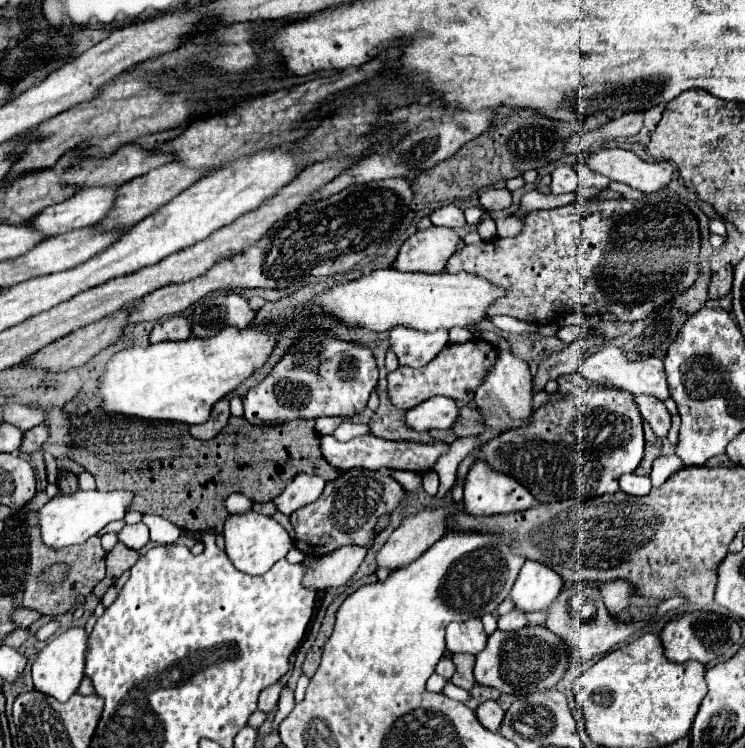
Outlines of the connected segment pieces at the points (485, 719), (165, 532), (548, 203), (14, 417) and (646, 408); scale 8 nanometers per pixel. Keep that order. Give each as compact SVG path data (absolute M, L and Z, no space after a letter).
M488 700L488 702L482 702L476 708L476 716L478 716L478 720L484 728L488 728L492 732L498 732L500 724L502 724L502 718L504 718L504 710L500 708L500 704L496 700Z
M142 516L142 522L150 528L150 540L156 544L174 544L182 530L162 516Z
M532 190L532 192L526 192L522 196L522 204L520 208L524 212L530 212L530 210L544 210L544 208L560 208L564 204L570 204L570 202L576 202L576 194L542 194L538 190Z
M14 402L4 404L4 422L16 424L20 430L30 430L44 422L44 412L34 410L32 406L18 406Z
M636 396L636 404L638 404L638 410L640 410L642 418L654 430L654 434L658 438L666 438L672 422L670 422L670 414L668 414L664 402L656 400L654 396Z

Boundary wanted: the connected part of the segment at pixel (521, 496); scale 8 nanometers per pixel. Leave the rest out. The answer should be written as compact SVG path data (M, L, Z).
M476 460L466 476L464 484L464 508L472 516L492 516L492 514L510 514L510 512L520 512L526 508L536 506L538 500L522 486L516 484L510 476L504 476L502 472L492 472L488 464L482 460Z

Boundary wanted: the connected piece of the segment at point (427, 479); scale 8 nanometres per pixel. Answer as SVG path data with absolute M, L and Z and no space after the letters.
M434 470L424 474L424 490L426 490L430 496L436 496L436 492L438 492L438 474L436 474Z

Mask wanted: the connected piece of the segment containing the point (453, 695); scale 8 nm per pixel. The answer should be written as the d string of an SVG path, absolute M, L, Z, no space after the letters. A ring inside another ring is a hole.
M446 682L446 686L444 686L444 694L446 694L448 698L457 701L466 701L470 697L468 691L458 688L458 686L454 686L452 682Z

